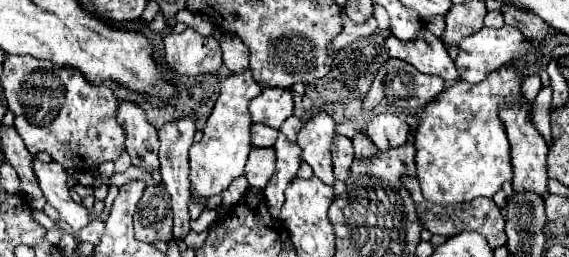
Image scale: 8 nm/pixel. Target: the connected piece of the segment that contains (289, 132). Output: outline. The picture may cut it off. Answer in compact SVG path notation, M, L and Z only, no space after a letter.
M290 116L290 118L286 118L286 122L280 126L280 132L282 132L284 136L288 136L288 140L296 142L296 136L298 136L300 128L302 128L302 122L300 122L300 118L296 118L296 116Z

